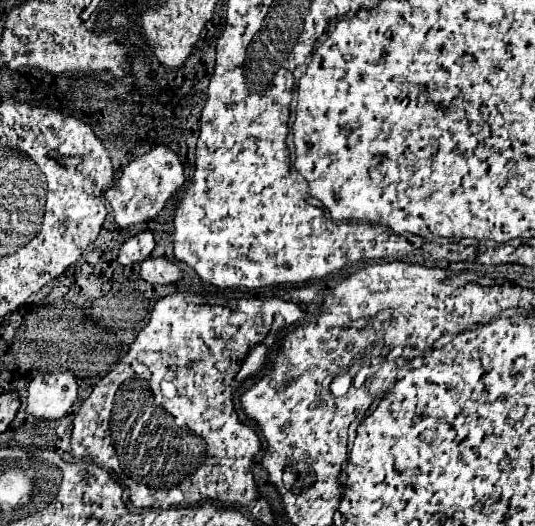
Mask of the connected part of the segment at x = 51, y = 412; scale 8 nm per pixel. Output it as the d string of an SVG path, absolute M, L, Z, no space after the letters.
M39 370L29 382L27 412L41 420L59 420L77 400L75 374L67 370Z

